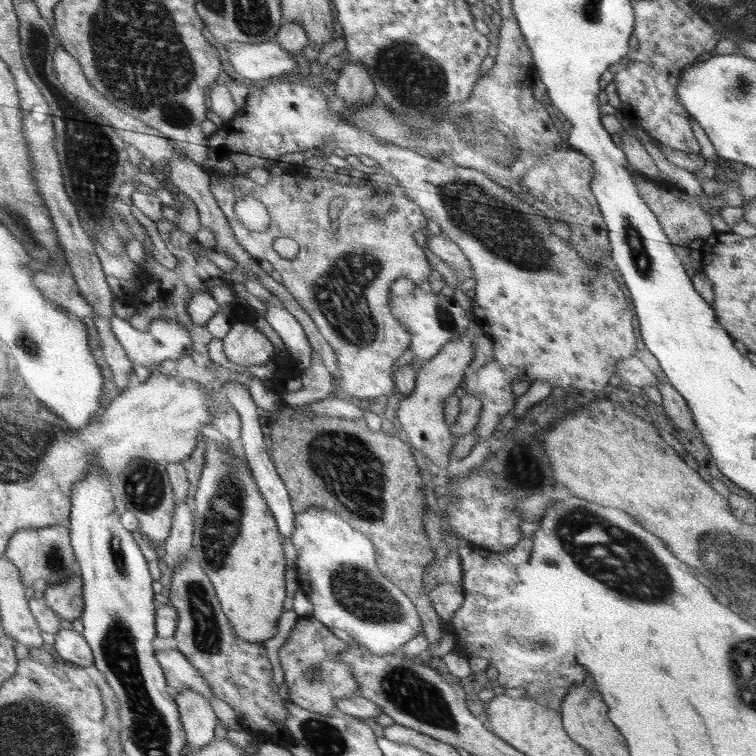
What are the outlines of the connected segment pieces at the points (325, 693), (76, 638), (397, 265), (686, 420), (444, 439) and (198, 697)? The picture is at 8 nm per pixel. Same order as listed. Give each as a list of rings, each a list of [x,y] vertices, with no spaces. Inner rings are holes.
[[[313,616],[297,617],[287,640],[279,648],[279,657],[288,685],[290,701],[296,706],[321,714],[331,715],[337,708],[335,700],[356,695],[359,684],[352,669],[341,662],[339,654],[347,643],[338,639],[325,624]]]
[[[61,628],[55,634],[54,648],[68,662],[76,666],[92,666],[93,652],[86,639],[74,629]]]
[[[305,169],[284,170],[284,175],[276,177],[270,175],[268,185],[261,187],[244,174],[237,176],[212,176],[209,187],[213,192],[218,206],[226,215],[228,224],[234,233],[236,243],[242,246],[252,258],[257,261],[268,261],[282,277],[283,286],[297,300],[300,307],[310,316],[310,319],[317,326],[319,333],[326,339],[326,342],[333,348],[337,356],[339,372],[333,381],[336,382],[338,394],[343,397],[354,399],[356,402],[366,404],[378,396],[393,395],[394,382],[392,381],[392,366],[394,362],[409,348],[411,336],[408,329],[396,321],[392,315],[388,292],[390,284],[396,282],[396,278],[412,280],[412,286],[426,286],[430,270],[433,268],[426,257],[426,254],[417,245],[414,239],[414,232],[427,226],[427,218],[423,210],[411,197],[402,193],[400,186],[386,186],[380,182],[380,176],[372,176],[364,184],[337,184],[331,179],[322,177],[315,179],[306,175]],[[235,186],[239,186],[240,193],[251,194],[267,208],[270,215],[270,224],[264,232],[248,230],[238,220],[234,212],[236,202]],[[342,196],[345,204],[339,212],[339,217],[332,221],[330,219],[330,200]],[[371,212],[388,214],[382,221],[373,221]],[[276,238],[292,238],[299,245],[299,252],[294,259],[281,258],[274,250],[273,243]]]
[[[660,380],[657,389],[662,395],[662,406],[675,426],[685,432],[694,430],[694,421],[684,397],[680,396],[667,380]]]
[[[475,323],[459,339],[449,340],[442,350],[423,365],[416,366],[415,386],[410,395],[400,401],[397,412],[398,419],[409,438],[411,446],[420,450],[430,460],[429,464],[436,464],[438,468],[447,470],[449,458],[452,455],[454,436],[444,418],[444,405],[449,396],[457,393],[460,382],[465,380],[469,364],[472,362],[475,348],[475,336],[483,336],[482,329]]]
[[[191,688],[179,692],[174,700],[188,740],[184,755],[190,755],[212,743],[215,740],[214,731],[219,720],[208,703],[209,700]]]

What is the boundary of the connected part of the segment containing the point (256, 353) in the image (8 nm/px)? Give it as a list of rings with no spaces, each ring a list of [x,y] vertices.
[[[233,321],[231,329],[223,338],[226,358],[234,364],[251,367],[262,365],[274,356],[274,345],[256,327],[244,321]]]

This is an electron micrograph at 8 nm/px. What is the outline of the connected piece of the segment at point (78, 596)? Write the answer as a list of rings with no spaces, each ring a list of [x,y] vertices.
[[[73,574],[60,584],[48,584],[43,598],[60,618],[74,621],[80,618],[84,608],[83,580]]]

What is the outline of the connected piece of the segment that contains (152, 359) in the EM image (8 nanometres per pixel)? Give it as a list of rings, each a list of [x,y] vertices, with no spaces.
[[[114,315],[110,319],[110,326],[128,358],[149,371],[157,368],[163,360],[188,358],[191,352],[190,330],[168,317],[158,317],[145,330],[136,330],[127,320]]]

